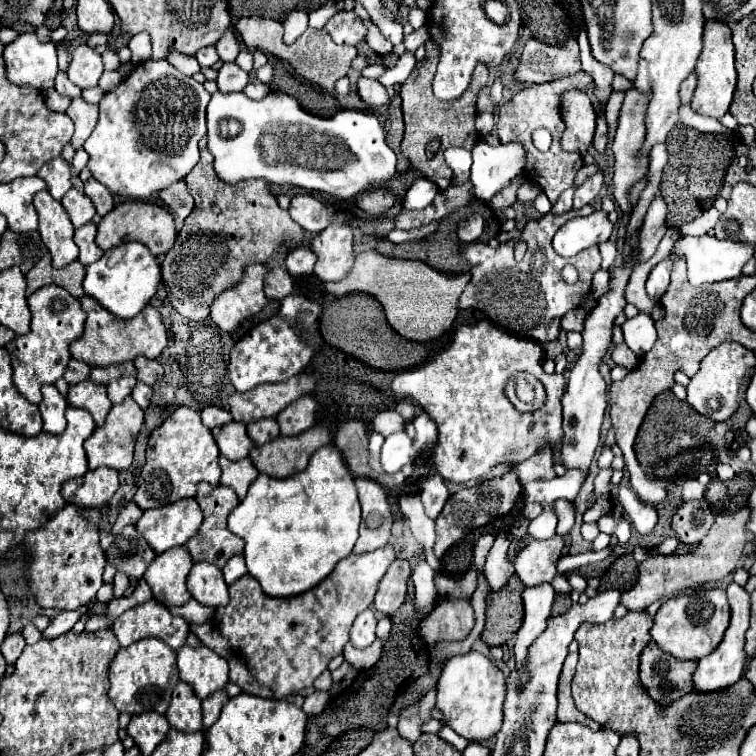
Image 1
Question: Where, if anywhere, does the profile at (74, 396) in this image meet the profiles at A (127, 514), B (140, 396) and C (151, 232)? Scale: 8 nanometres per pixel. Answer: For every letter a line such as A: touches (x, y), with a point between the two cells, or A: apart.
A: apart
B: apart
C: apart

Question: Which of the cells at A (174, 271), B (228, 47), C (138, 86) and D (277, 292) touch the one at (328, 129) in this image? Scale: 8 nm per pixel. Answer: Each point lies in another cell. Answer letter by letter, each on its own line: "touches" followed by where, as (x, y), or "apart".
A: touches (219, 175)
B: apart
C: touches (206, 114)
D: apart

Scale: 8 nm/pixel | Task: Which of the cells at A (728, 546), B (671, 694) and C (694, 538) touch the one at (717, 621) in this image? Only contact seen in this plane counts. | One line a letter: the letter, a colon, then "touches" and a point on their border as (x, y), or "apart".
A: touches (681, 592)
B: touches (671, 654)
C: apart

